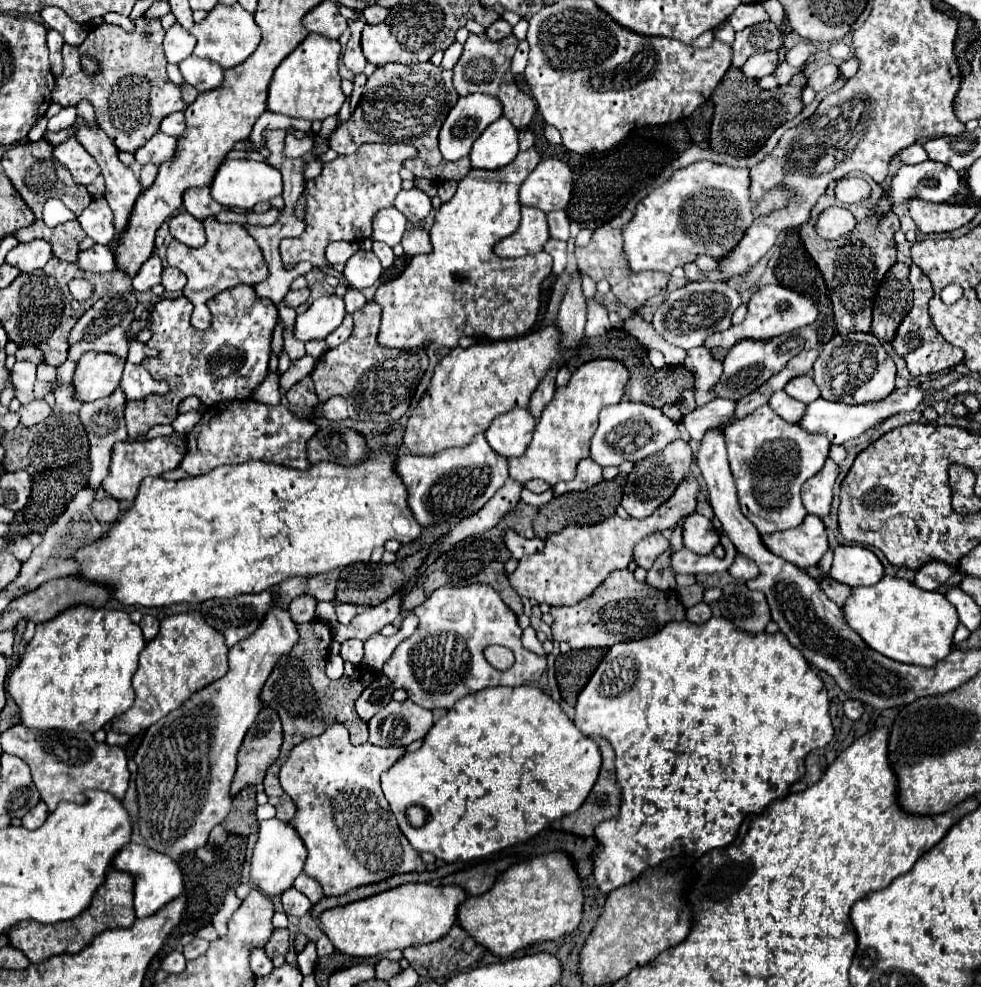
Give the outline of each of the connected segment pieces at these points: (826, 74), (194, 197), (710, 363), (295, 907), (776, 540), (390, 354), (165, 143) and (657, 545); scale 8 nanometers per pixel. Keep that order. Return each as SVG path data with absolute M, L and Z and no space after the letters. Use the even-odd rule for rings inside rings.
M827 63L827 65L823 65L823 67L819 67L817 71L811 73L807 85L813 87L815 91L821 91L821 89L833 85L837 79L839 79L839 67L833 65L833 63Z
M209 187L187 189L183 195L183 207L199 221L203 221L205 217L213 217L222 211L230 211L229 208L217 205L217 201L213 201L213 197L209 195Z
M695 347L695 349L687 351L687 359L683 365L695 375L695 389L699 389L695 393L697 407L709 403L715 397L715 393L709 389L719 381L721 371L723 371L721 361L715 359L709 349Z
M295 887L287 889L281 899L283 899L285 913L287 913L287 915L293 915L293 917L303 917L303 915L309 913L311 907L313 907L313 905L307 901L307 897L305 897L303 893L299 893Z
M807 515L805 523L797 529L765 535L763 541L769 551L797 567L811 567L819 563L823 553L829 549L825 525L817 515Z
M367 301L365 307L353 313L355 329L351 337L335 349L325 351L311 373L315 393L321 403L339 395L347 401L347 411L353 421L399 421L415 395L417 383L427 369L425 349L397 351L377 345L377 331L381 321L381 307L375 301Z
M155 133L155 137L151 137L137 153L135 153L135 161L145 165L145 163L153 163L153 165L161 165L161 161L169 161L169 157L173 155L173 149L177 145L177 137L169 137L165 133Z
M653 533L653 535L645 537L635 547L635 563L643 569L649 569L653 565L653 561L667 549L667 545L669 545L669 541L665 541L665 537L661 533Z

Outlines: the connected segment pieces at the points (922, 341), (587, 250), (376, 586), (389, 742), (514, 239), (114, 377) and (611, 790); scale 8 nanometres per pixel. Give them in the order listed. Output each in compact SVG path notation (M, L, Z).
M911 265L911 273L909 273L909 281L913 285L913 307L907 313L907 317L901 321L897 335L893 339L893 349L895 353L905 359L907 369L913 377L919 375L933 375L939 371L947 371L953 369L955 365L959 365L963 361L963 351L959 347L953 347L951 343L947 343L941 333L935 329L931 317L929 317L929 301L931 301L931 281L929 277L925 277L925 273L921 273L921 269L917 269L917 265Z
M623 211L619 217L611 219L609 223L605 223L603 227L599 227L589 245L585 247L577 247L575 249L575 257L577 257L577 263L579 263L579 269L583 273L587 273L595 283L605 279L609 281L611 285L611 293L623 303L627 305L629 309L639 309L647 299L651 299L653 295L657 295L661 289L667 287L667 281L669 281L669 275L667 273L659 273L659 271L643 271L643 273L631 273L623 261L623 237L621 237L621 229L625 223L629 223L633 217L631 211Z
M419 551L407 559L395 561L393 565L387 563L355 563L341 571L335 591L335 603L353 603L353 605L379 605L385 599L389 599L399 587L403 587L421 567L423 559L427 557L427 551Z
M391 701L369 721L369 743L377 747L407 747L433 727L431 711L413 701Z
M523 207L519 229L495 245L497 257L523 257L539 253L549 239L545 213L537 207Z
M85 353L75 369L75 393L81 401L109 397L121 383L125 361L113 353Z
M591 737L603 755L603 765L597 783L593 785L589 797L585 803L571 815L561 819L561 829L567 833L575 833L579 837L593 835L595 827L605 821L619 815L621 805L621 787L615 779L615 751L611 743L603 737Z

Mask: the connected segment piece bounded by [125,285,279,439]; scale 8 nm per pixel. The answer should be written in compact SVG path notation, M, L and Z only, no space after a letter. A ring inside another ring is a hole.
M237 285L233 289L221 291L217 297L209 299L209 311L213 315L213 323L205 331L195 331L189 323L191 319L191 301L187 297L177 299L163 299L159 301L151 311L151 325L153 337L149 339L147 347L153 349L157 355L145 357L143 367L151 373L153 379L167 381L169 393L167 395L151 395L141 401L127 401L125 409L125 421L127 421L127 433L131 439L141 439L149 433L155 425L171 425L179 415L179 403L191 395L199 397L205 405L215 405L221 401L245 401L251 397L253 389L267 377L269 373L269 355L271 355L271 335L273 327L277 323L277 307L269 299L259 299L255 295L255 289L249 285Z

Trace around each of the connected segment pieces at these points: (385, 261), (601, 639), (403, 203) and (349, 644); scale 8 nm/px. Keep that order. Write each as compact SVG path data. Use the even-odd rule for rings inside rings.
M373 243L373 253L379 257L383 269L389 269L393 265L395 255L393 255L393 249L389 245L385 245L385 243Z
M629 569L613 571L607 579L583 601L571 607L551 607L553 641L567 641L571 649L613 647L615 643L645 639L657 633L669 621L685 619L685 607L681 605L673 589L661 591L647 583L639 583Z
M413 187L409 191L401 191L395 199L395 207L409 219L409 221L421 221L431 211L431 197L423 193L421 189Z
M347 639L341 643L341 657L345 661L351 661L353 665L359 665L363 659L363 643L357 639Z

